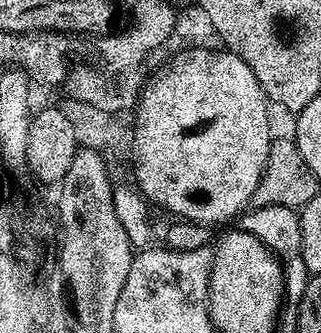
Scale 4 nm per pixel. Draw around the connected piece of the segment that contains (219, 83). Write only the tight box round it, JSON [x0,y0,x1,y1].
[131,47,273,228]

